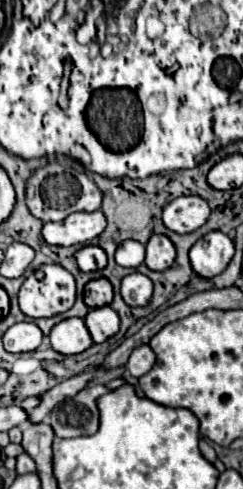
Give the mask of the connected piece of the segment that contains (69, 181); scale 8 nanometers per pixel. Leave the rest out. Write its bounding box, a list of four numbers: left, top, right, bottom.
[26,161,102,221]

